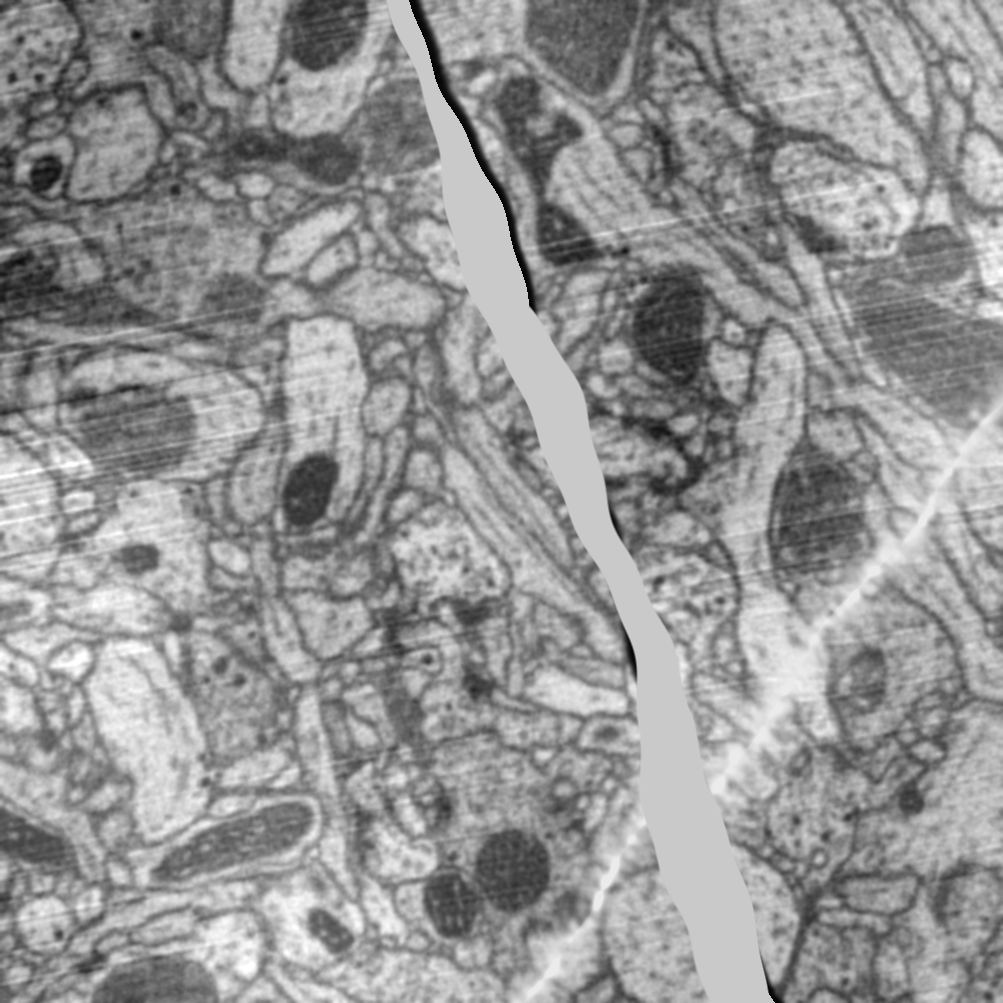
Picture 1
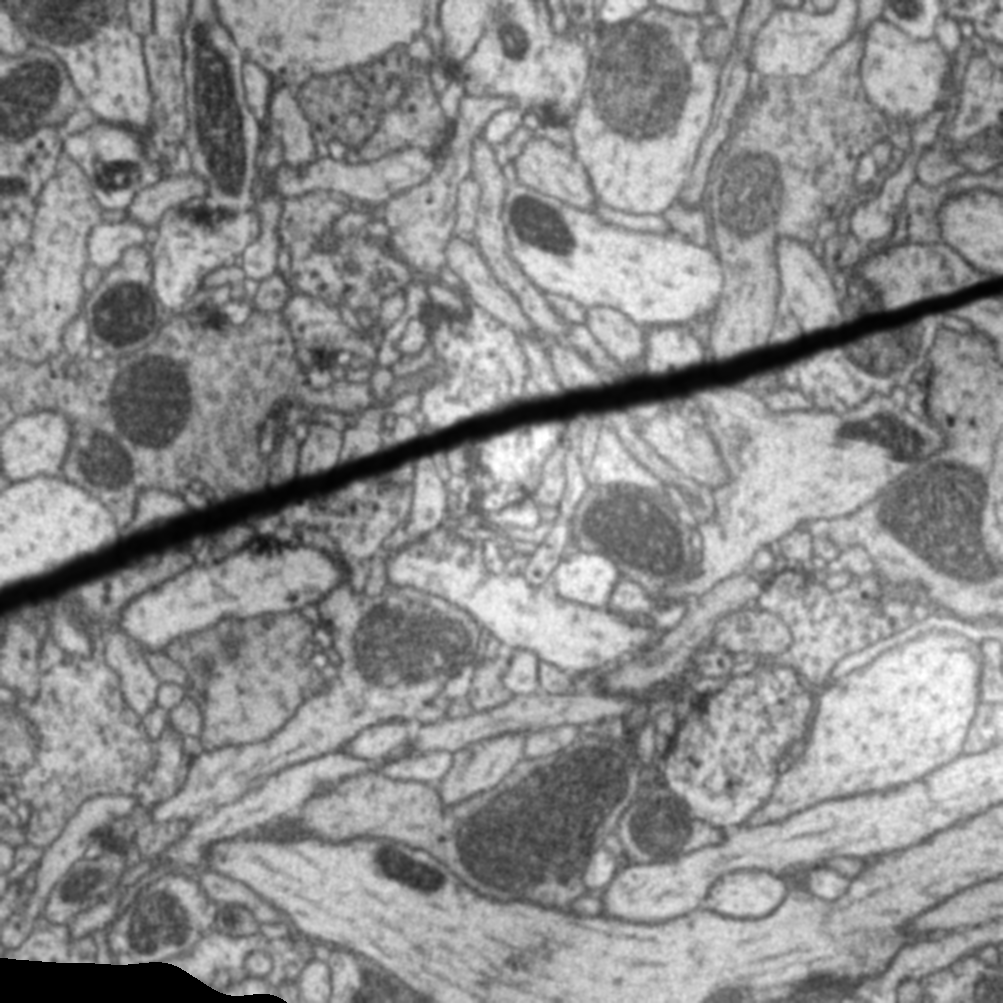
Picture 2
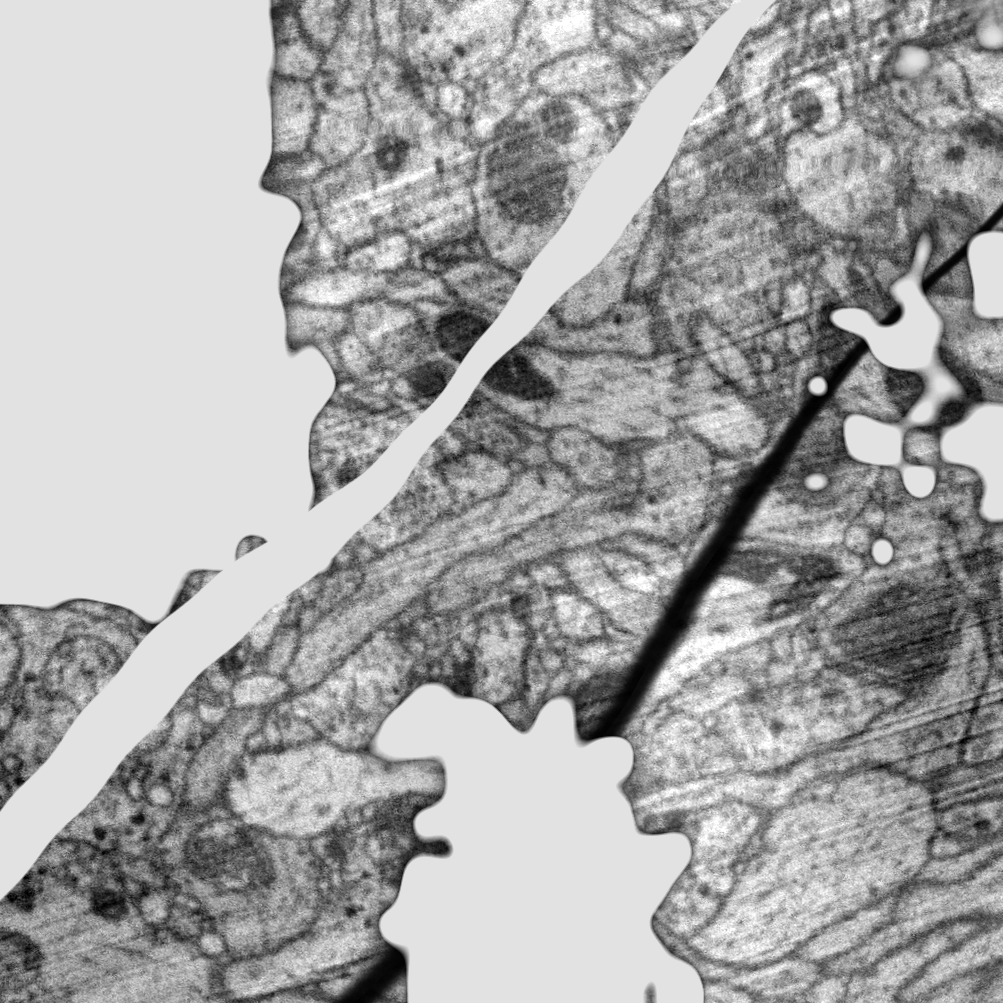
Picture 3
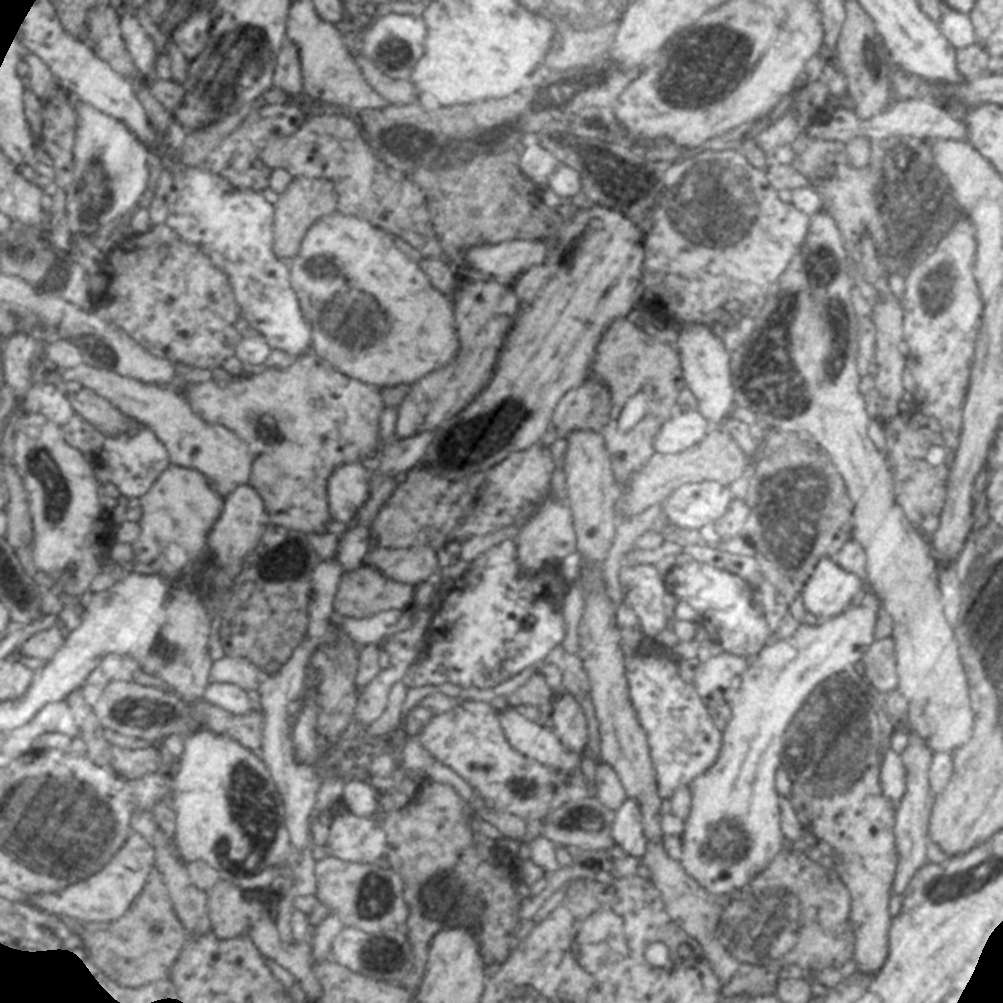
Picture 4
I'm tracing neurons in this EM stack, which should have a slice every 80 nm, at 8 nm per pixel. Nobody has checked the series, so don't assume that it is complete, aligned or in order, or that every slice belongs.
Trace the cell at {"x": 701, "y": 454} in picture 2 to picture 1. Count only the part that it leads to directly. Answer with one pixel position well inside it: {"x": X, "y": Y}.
{"x": 577, "y": 309}

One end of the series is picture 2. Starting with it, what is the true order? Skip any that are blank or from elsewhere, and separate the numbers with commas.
2, 1, 3, 4

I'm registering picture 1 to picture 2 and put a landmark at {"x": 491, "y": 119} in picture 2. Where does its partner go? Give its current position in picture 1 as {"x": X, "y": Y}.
{"x": 220, "y": 565}

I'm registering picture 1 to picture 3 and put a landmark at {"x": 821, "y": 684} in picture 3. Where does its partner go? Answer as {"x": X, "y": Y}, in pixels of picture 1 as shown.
{"x": 648, "y": 96}

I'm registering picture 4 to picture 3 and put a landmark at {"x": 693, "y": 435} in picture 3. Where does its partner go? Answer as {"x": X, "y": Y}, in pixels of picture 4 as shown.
{"x": 599, "y": 317}

